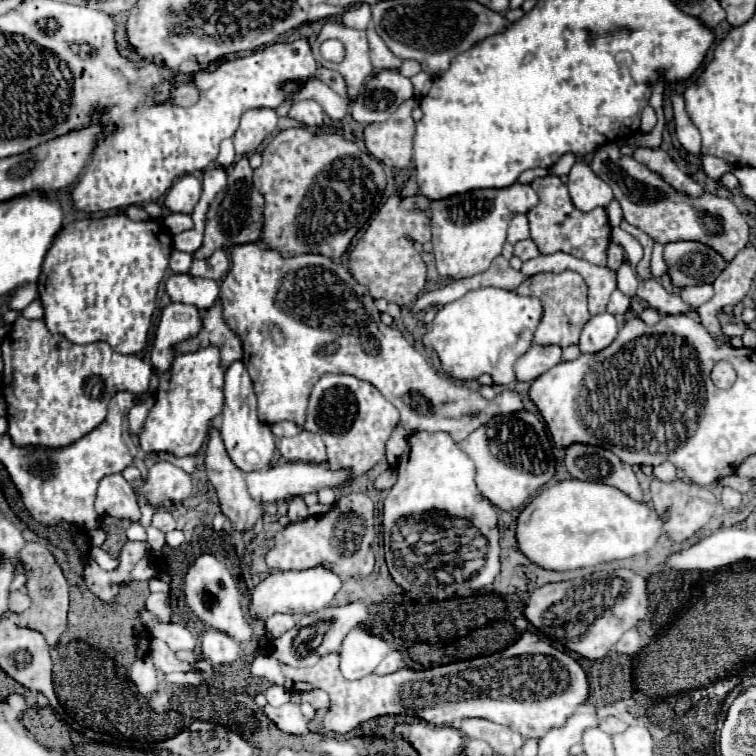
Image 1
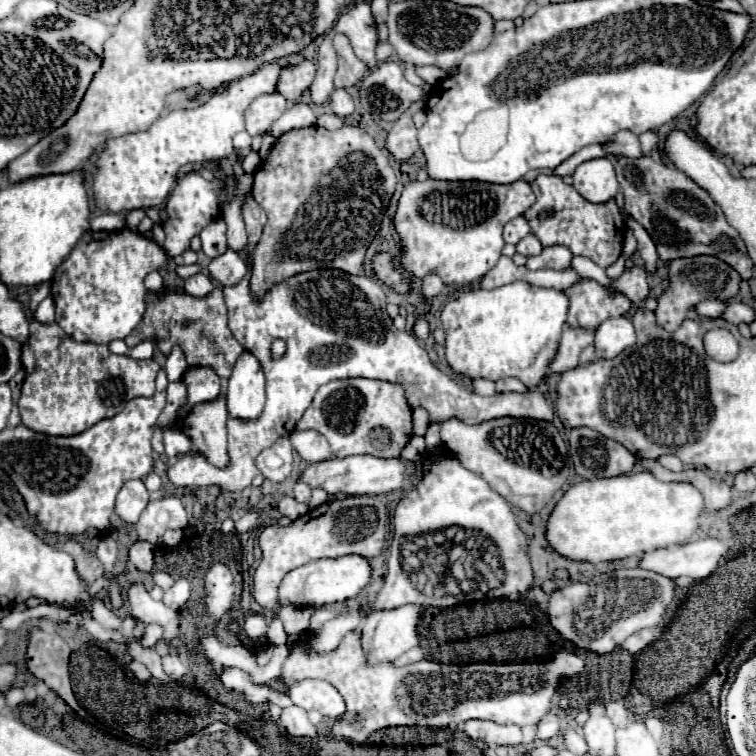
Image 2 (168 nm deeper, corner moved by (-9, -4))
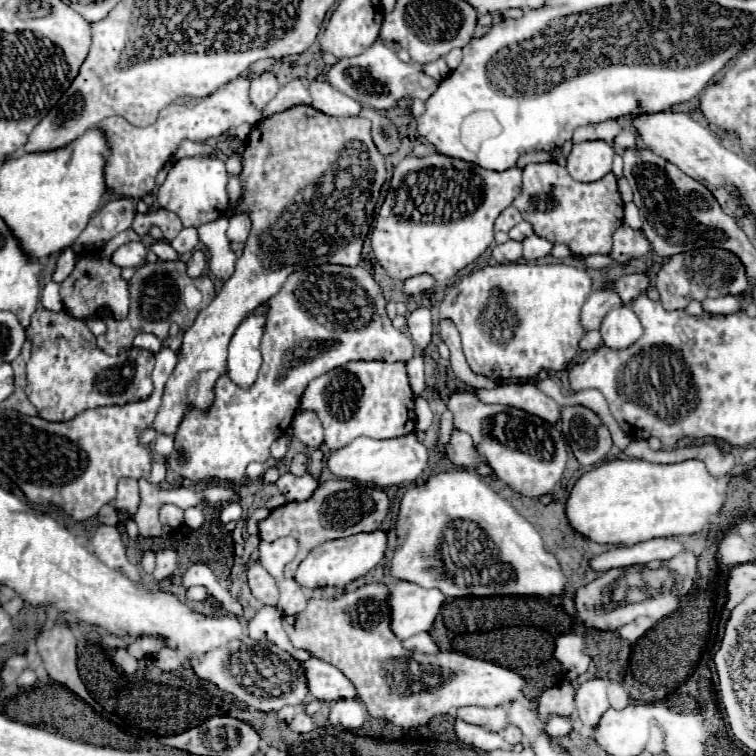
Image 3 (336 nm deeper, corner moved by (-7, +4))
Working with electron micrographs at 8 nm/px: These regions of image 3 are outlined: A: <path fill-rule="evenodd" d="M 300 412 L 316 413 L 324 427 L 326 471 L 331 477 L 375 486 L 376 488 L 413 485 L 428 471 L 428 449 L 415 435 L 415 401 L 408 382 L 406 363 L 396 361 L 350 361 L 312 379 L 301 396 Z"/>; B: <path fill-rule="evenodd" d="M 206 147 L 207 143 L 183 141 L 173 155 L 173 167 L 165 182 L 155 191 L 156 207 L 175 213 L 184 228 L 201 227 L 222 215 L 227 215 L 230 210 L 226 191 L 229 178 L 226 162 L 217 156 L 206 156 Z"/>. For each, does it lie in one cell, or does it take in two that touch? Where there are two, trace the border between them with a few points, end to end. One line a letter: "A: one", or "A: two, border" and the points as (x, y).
A: two, border (413, 432), (386, 439), (359, 436), (344, 446), (327, 453)
B: two, border (205, 156), (186, 156), (178, 158), (173, 163)

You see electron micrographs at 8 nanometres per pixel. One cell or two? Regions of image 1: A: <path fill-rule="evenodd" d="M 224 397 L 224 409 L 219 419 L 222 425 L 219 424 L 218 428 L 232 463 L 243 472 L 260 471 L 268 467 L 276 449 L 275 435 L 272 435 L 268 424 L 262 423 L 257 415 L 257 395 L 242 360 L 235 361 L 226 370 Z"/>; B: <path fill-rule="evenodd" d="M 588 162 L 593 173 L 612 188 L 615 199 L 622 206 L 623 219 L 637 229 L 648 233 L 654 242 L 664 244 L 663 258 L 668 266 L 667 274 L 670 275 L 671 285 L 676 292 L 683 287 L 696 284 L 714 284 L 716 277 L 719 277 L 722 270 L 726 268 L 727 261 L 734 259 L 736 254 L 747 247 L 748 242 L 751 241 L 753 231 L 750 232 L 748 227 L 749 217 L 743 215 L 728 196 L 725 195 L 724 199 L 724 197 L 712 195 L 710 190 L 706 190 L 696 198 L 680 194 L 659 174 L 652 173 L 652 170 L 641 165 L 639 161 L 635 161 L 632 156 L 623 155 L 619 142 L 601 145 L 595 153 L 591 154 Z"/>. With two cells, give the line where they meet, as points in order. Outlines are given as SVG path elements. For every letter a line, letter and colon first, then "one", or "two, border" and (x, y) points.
A: one
B: two, border (664, 244), (674, 240), (698, 240), (711, 246), (726, 261)

